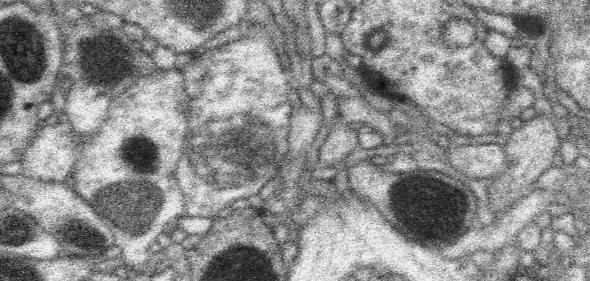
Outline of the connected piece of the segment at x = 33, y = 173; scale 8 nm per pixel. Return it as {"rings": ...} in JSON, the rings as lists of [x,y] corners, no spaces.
{"rings":[[[58,122],[54,125],[40,127],[32,143],[26,147],[20,173],[28,178],[38,180],[65,181],[76,165],[76,159],[80,157],[80,145],[83,138],[72,128],[70,122]]]}

